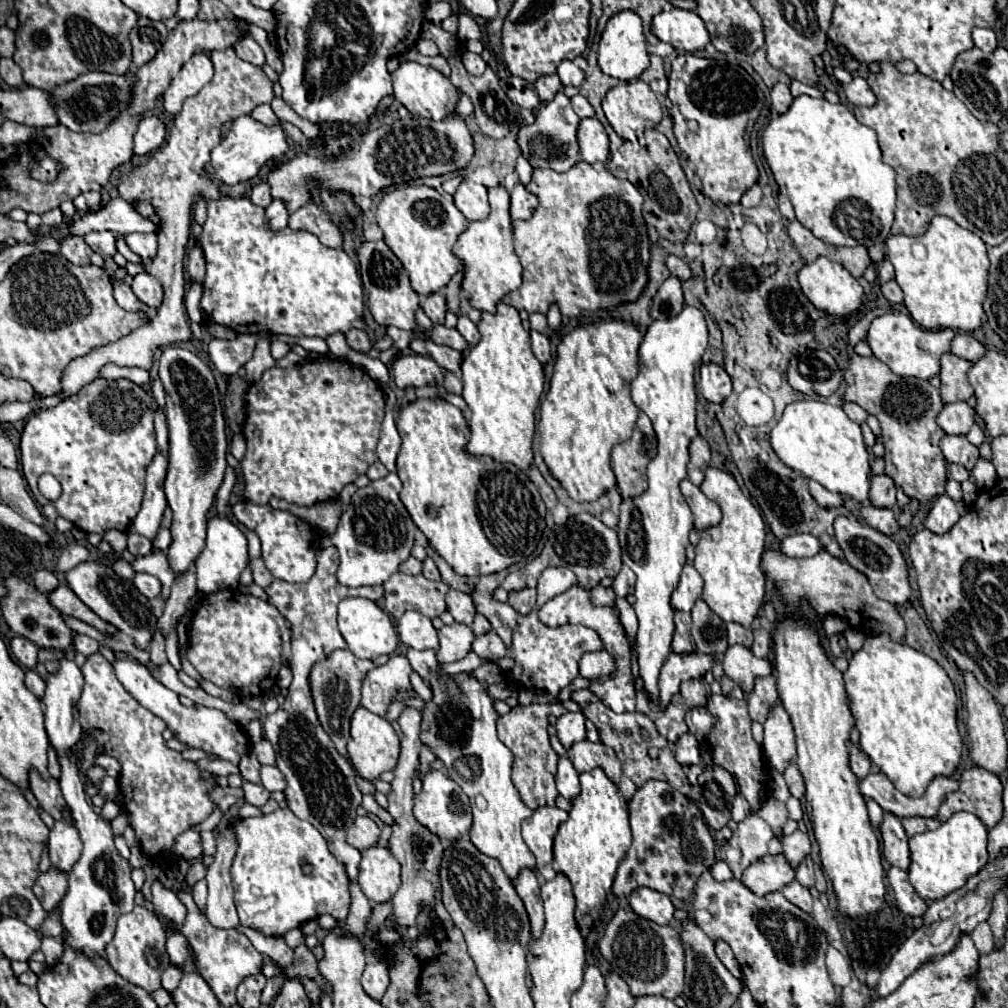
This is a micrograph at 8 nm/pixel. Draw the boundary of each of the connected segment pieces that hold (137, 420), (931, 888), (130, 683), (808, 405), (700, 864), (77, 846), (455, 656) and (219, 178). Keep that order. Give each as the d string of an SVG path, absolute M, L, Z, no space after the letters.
M95 379L95 383L89 383L87 387L83 387L83 391L79 391L79 395L73 395L71 399L63 399L57 407L53 409L39 409L25 425L23 435L21 435L21 467L23 467L23 475L29 483L29 489L33 493L33 497L37 499L39 505L47 505L49 501L39 493L37 489L37 477L43 473L51 473L57 477L57 481L61 483L61 497L53 503L55 509L59 511L59 515L67 521L71 521L73 525L77 525L79 529L83 529L85 533L99 533L103 535L109 529L119 529L119 531L127 531L127 527L131 525L131 521L135 519L135 515L141 509L141 501L143 501L143 489L145 489L145 469L147 465L153 461L157 453L155 447L155 429L153 429L153 407L151 407L151 397L133 381L129 379Z
M961 811L951 815L945 823L941 823L939 829L913 835L909 839L909 849L911 849L911 867L907 871L909 883L925 901L935 901L963 887L967 877L979 873L985 867L985 863L989 861L987 827L979 823L977 815Z
M115 657L115 663L113 663L113 669L115 669L115 675L117 679L121 681L121 685L143 705L147 707L149 711L153 711L155 715L159 715L167 727L171 731L177 733L177 739L195 747L195 749L205 749L205 751L211 751L211 753L217 753L221 759L227 759L231 763L239 763L241 755L247 753L249 749L249 739L247 735L243 733L241 725L233 723L231 719L227 719L221 711L215 711L215 709L207 709L203 705L195 705L195 707L185 707L179 703L177 699L177 693L167 689L163 683L159 683L151 671L141 665L141 663L135 663L131 659L123 659L123 657Z
M803 399L785 407L783 417L769 433L777 457L793 471L821 483L827 491L841 493L859 503L869 499L869 453L863 443L861 427L853 423L841 407Z
M647 781L643 787L639 787L637 793L633 795L633 799L629 801L629 813L631 813L633 845L629 847L625 859L621 861L621 865L617 869L617 877L613 883L613 895L627 897L633 889L647 885L651 889L657 889L661 893L687 901L695 887L695 879L703 871L709 871L711 865L715 863L715 841L713 841L709 827L705 825L703 813L699 811L699 807L693 801L689 801L685 795L681 795L669 783L663 783L663 781Z
M55 821L55 827L49 835L49 855L51 865L59 867L63 871L71 871L71 867L77 863L81 851L81 839L79 831L75 827L75 821Z
M453 623L453 625L443 625L439 629L439 651L437 651L437 659L439 663L453 663L463 659L469 651L471 651L471 643L473 643L475 635L471 631L469 625L465 623Z
M241 115L233 121L227 137L211 151L211 161L205 175L219 185L235 185L239 181L249 181L259 173L261 167L265 167L269 161L283 157L287 151L289 141L283 129L275 129L275 125L263 125L251 115Z

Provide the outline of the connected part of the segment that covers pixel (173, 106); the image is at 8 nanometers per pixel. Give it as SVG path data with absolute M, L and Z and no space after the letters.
M195 53L171 81L169 89L163 95L163 105L169 113L179 113L187 97L197 95L203 85L213 79L213 63L205 53Z

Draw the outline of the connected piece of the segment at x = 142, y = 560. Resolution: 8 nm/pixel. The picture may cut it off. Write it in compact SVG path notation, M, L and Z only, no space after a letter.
M153 551L151 555L137 557L131 565L133 565L137 571L145 571L145 573L151 573L151 575L155 575L157 579L161 579L163 589L165 589L163 599L167 601L167 597L169 597L167 589L169 589L171 583L175 581L175 571L173 571L173 567L171 567L167 555L165 555L163 551Z

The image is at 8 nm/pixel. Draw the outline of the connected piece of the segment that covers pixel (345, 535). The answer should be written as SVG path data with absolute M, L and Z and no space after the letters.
M389 473L379 481L371 481L367 487L357 489L351 503L343 509L337 531L331 535L331 543L341 555L337 579L345 587L383 585L399 565L409 559L415 543L415 523L399 499L401 479L397 473Z

